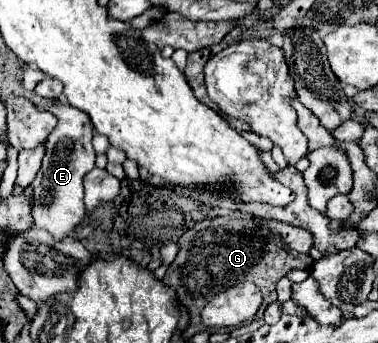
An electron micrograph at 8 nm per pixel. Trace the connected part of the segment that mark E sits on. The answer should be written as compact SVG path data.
M55 103L47 109L57 115L59 123L45 141L43 165L31 183L31 215L33 229L45 229L55 241L63 241L85 219L83 177L95 167L95 151L91 145L93 125L87 113L67 103Z

